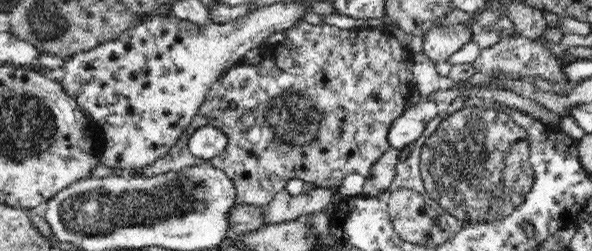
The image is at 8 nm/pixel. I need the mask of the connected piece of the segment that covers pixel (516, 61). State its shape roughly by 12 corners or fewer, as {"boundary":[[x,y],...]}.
{"boundary":[[506,36],[482,49],[477,72],[565,83],[564,62],[536,39]]}

